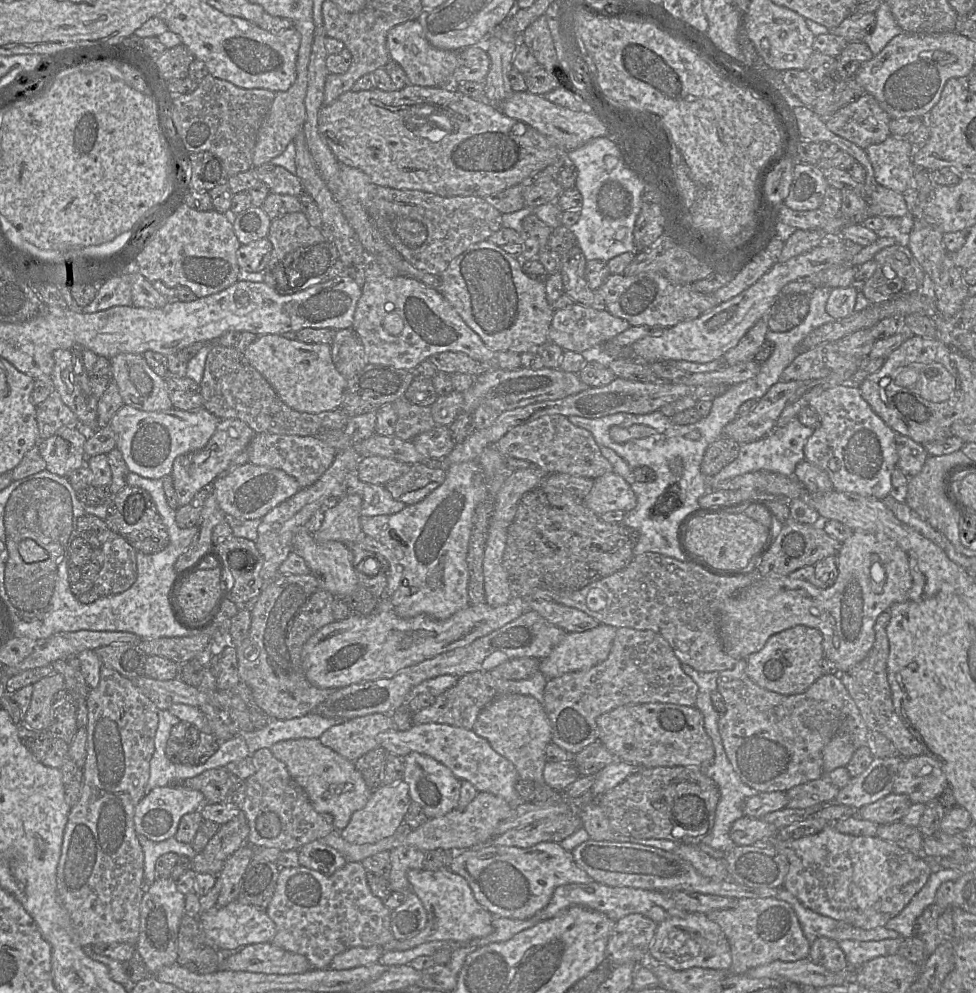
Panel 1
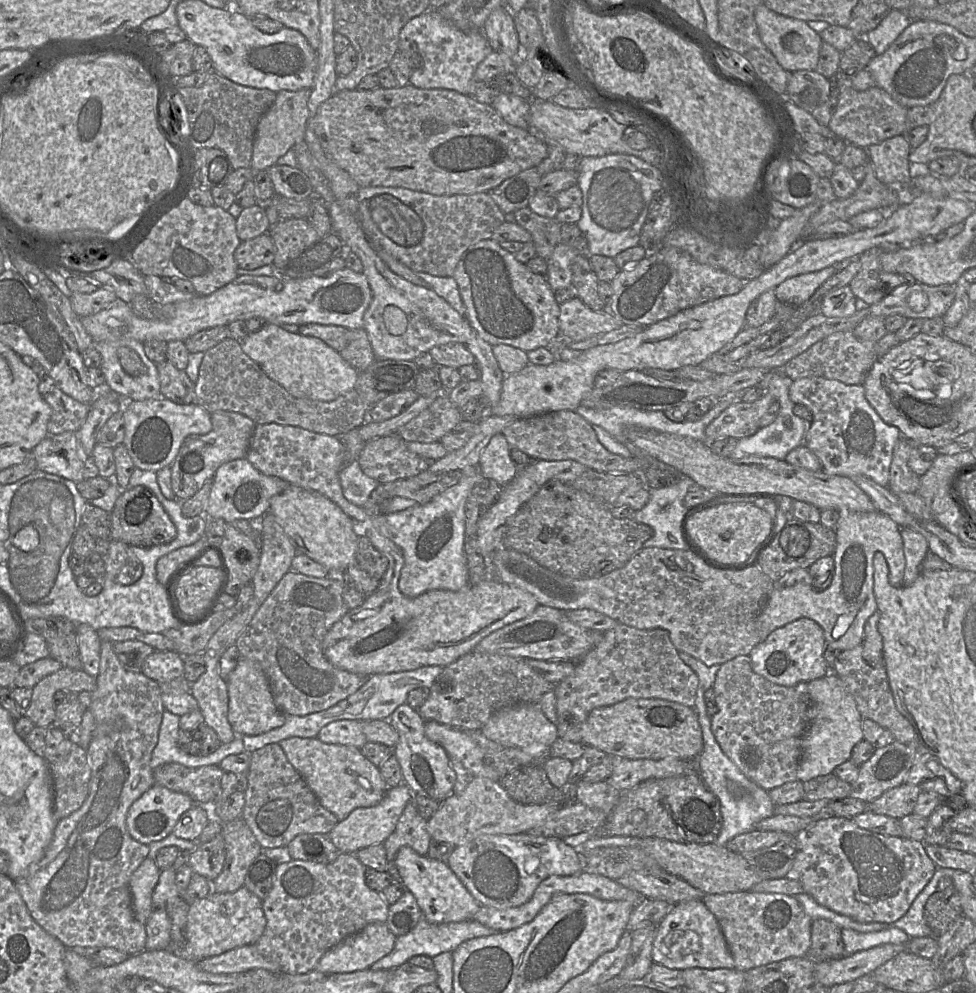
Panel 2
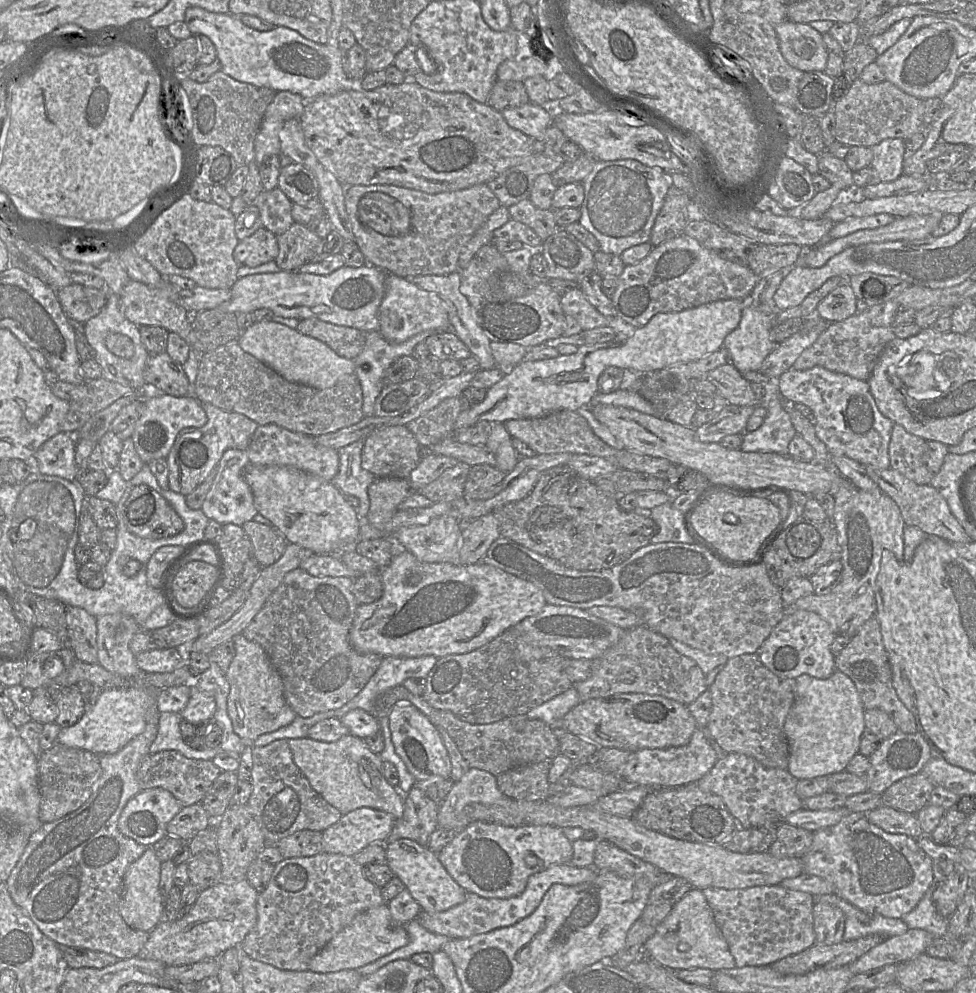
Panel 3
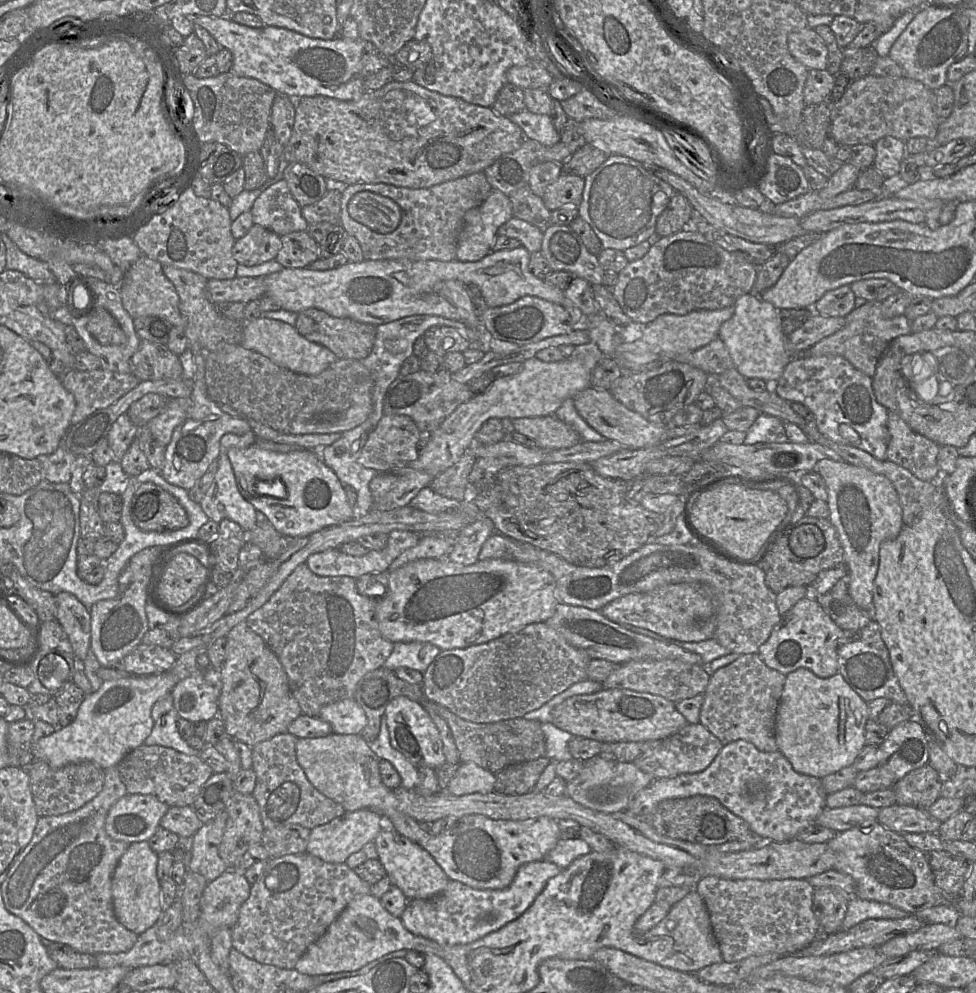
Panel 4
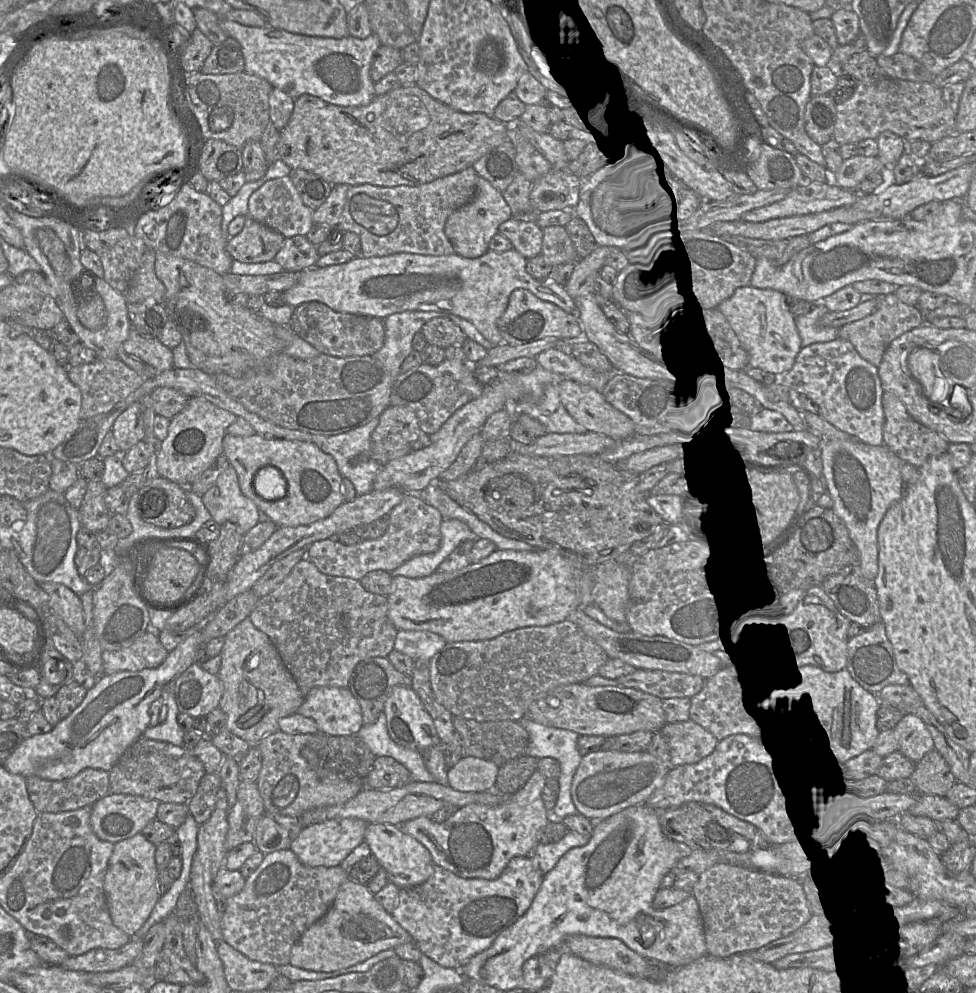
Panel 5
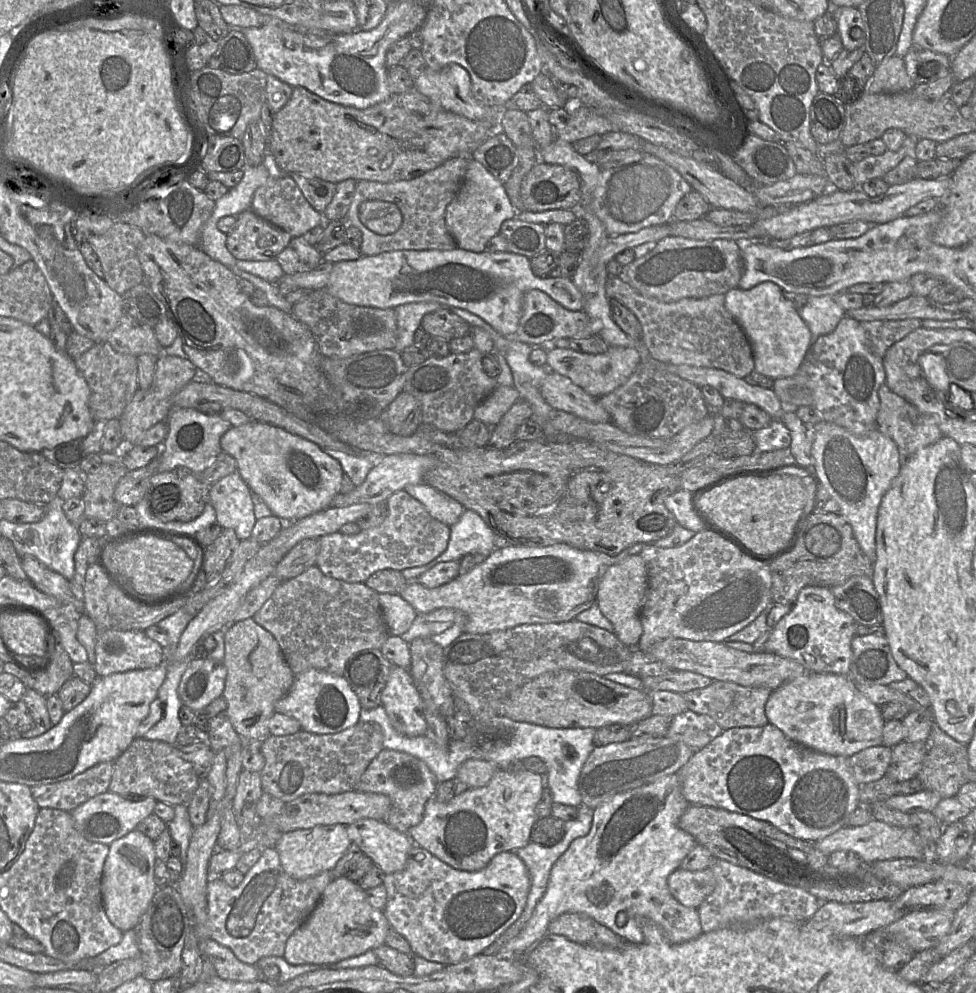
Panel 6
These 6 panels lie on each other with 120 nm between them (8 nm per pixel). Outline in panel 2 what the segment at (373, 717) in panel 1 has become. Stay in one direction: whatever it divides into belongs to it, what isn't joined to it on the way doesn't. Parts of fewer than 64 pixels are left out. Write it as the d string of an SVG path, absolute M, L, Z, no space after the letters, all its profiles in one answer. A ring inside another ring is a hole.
M337 720L324 726L317 738L327 744L351 745L361 749L367 738L363 732L363 721Z

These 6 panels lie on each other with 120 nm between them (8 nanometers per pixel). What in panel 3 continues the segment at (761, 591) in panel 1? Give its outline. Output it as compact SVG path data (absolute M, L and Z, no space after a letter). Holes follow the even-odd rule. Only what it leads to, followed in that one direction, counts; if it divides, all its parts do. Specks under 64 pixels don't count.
M841 477L841 487L833 497L835 499L835 508L831 520L835 524L838 541L842 548L840 557L843 565L841 581L826 595L813 593L799 598L791 606L785 607L785 614L796 610L812 611L824 618L836 635L855 636L862 625L876 614L874 585L880 571L882 551L887 549L895 555L897 560L904 561L904 528L906 524L898 505L891 497L885 493L872 494L861 490L845 477Z

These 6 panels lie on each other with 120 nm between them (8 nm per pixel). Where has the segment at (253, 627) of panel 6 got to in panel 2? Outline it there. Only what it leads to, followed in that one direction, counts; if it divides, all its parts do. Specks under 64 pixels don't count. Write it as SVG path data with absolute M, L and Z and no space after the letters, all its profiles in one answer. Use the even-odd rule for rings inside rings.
M240 657L235 669L226 678L228 690L227 719L235 738L237 735L257 736L281 727L286 715L274 703L272 692L263 670L256 662Z

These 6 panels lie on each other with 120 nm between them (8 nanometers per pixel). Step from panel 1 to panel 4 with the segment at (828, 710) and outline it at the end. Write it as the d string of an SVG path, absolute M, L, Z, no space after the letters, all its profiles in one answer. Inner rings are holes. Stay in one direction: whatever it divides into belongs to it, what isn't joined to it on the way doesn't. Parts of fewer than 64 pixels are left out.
M758 653L740 655L712 674L704 692L700 723L723 745L742 739L762 752L778 751L775 720L785 681L786 675L768 667Z

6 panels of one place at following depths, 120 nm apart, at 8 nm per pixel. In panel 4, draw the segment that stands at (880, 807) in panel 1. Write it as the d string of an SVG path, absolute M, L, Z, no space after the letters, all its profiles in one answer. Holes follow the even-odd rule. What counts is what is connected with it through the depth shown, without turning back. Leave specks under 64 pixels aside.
M929 763L912 770L891 787L896 795L896 804L929 808L939 797L944 778Z

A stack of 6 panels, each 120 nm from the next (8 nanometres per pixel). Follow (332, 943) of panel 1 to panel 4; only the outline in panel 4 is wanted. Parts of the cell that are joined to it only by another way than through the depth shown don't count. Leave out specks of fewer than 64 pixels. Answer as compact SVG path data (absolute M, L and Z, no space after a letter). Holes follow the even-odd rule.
M306 852L300 854L285 855L279 858L270 858L266 864L266 869L259 881L251 885L250 896L242 904L239 911L238 920L236 924L231 928L233 947L248 958L254 959L259 963L269 964L284 969L294 969L297 961L301 958L307 948L325 933L330 924L340 915L347 904L358 895L370 894L370 888L371 885L360 879L354 870L349 868L345 863L328 863Z

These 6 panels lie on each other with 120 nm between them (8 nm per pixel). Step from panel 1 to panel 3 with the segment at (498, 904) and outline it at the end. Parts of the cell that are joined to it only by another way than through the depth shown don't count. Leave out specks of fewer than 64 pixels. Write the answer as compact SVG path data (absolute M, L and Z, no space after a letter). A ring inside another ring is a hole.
M473 822L456 833L437 856L453 880L467 893L507 899L522 894L531 875L553 865L570 864L573 847L560 827L511 827Z

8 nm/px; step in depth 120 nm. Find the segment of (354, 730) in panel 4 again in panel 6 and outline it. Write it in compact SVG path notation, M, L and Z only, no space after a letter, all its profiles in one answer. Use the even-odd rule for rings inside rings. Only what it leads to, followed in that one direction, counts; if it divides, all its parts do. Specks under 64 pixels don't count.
M310 669L295 676L288 693L275 703L274 711L296 719L306 732L334 734L360 721L361 705L343 675Z

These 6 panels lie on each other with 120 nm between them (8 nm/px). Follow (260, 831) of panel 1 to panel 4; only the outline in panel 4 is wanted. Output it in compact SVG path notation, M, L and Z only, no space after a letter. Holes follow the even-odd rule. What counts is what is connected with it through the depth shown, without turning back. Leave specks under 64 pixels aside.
M284 732L252 747L252 769L256 774L252 795L258 803L264 829L297 824L311 830L346 812L340 804L323 795L309 782L296 760L297 740L296 736Z

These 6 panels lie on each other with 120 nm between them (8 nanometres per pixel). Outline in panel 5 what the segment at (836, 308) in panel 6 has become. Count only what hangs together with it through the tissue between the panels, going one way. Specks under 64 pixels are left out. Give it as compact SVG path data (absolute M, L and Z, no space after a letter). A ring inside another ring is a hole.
M816 303L807 314L795 318L801 348L814 343L830 342L838 337L839 328L820 325L820 319L827 312L824 304Z

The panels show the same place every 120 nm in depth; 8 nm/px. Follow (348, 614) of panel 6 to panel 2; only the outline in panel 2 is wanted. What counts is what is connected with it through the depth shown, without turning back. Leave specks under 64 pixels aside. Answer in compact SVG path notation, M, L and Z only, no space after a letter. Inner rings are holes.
M290 570L282 577L236 640L235 646L240 657L259 664L267 677L275 705L285 714L305 716L326 710L354 694L370 677L334 666L323 652L325 635L349 611L343 601L346 584L341 576L344 574L345 572L338 575L329 574L327 577L319 578Z

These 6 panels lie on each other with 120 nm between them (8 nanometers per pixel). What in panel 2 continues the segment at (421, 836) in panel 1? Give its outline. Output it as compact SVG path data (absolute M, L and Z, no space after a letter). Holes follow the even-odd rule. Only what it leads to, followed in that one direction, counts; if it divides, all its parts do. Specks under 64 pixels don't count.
M474 777L466 789L460 793L451 793L442 801L440 808L427 821L427 830L431 839L448 842L452 845L464 845L480 835L514 835L529 832L542 824L560 806L554 804L524 805L513 800L500 782L485 777Z

